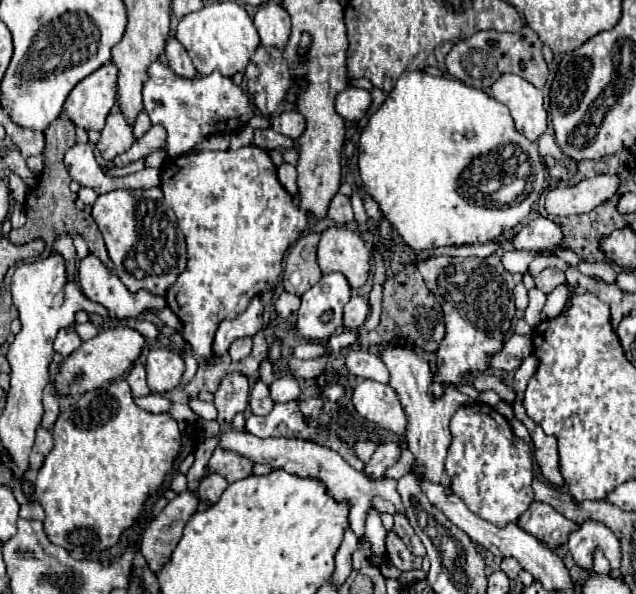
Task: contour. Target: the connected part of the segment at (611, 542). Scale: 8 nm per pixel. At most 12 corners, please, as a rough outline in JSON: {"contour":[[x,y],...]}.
{"contour":[[584,522],[568,538],[574,562],[590,572],[594,550],[620,578],[620,542],[600,522]]}

